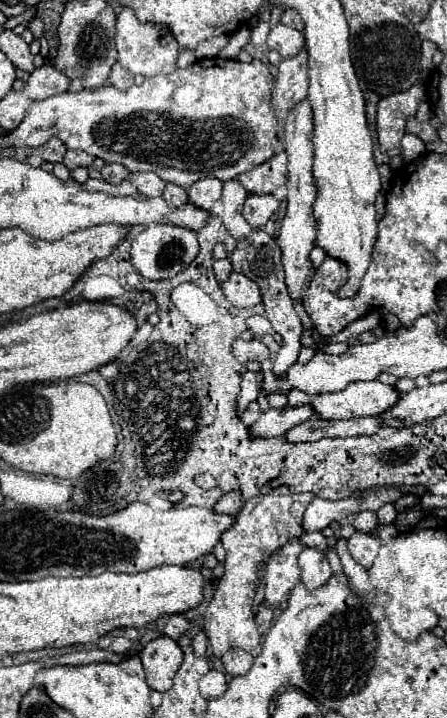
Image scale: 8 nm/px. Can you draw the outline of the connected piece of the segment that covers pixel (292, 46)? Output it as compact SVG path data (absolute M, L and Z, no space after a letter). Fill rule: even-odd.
M277 23L271 27L269 39L267 39L267 49L277 51L281 57L291 57L295 53L299 53L305 45L305 37L301 31L291 29L283 23Z

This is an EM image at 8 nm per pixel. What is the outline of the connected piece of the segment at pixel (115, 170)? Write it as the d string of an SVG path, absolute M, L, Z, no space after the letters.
M107 163L101 169L101 177L109 183L121 183L121 181L127 179L127 175L129 175L129 171L123 165L117 165L117 163Z

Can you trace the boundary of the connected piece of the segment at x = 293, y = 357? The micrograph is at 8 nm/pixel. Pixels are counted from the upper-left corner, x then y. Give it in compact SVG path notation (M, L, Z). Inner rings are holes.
M255 229L249 237L241 239L237 243L237 249L229 255L231 259L231 265L233 265L233 271L237 273L243 273L245 277L253 279L259 287L261 287L261 293L263 293L263 307L265 307L265 315L267 319L271 321L273 325L273 331L277 331L281 337L283 337L283 343L281 343L281 349L273 361L273 373L281 375L285 373L295 361L297 361L297 355L301 351L301 331L303 331L303 325L301 325L301 319L299 315L295 315L295 301L289 297L287 289L285 289L285 281L283 281L283 267L281 267L281 251L279 251L279 245L275 241L275 237L267 235L265 231L261 229Z

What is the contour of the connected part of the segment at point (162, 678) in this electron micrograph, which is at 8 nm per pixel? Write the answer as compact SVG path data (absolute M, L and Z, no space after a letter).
M157 637L141 651L145 677L151 689L165 693L173 685L173 675L183 659L181 645L171 637Z

